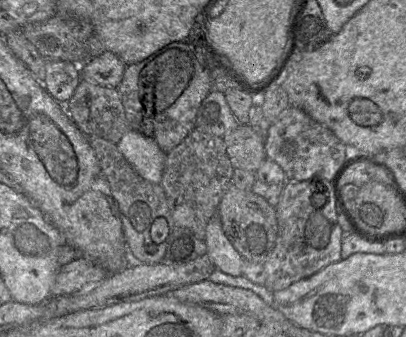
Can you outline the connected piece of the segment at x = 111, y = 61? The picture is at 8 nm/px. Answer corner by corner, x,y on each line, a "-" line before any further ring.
105,51
101,55
78,64
80,79
106,88
117,88
127,65
114,53

